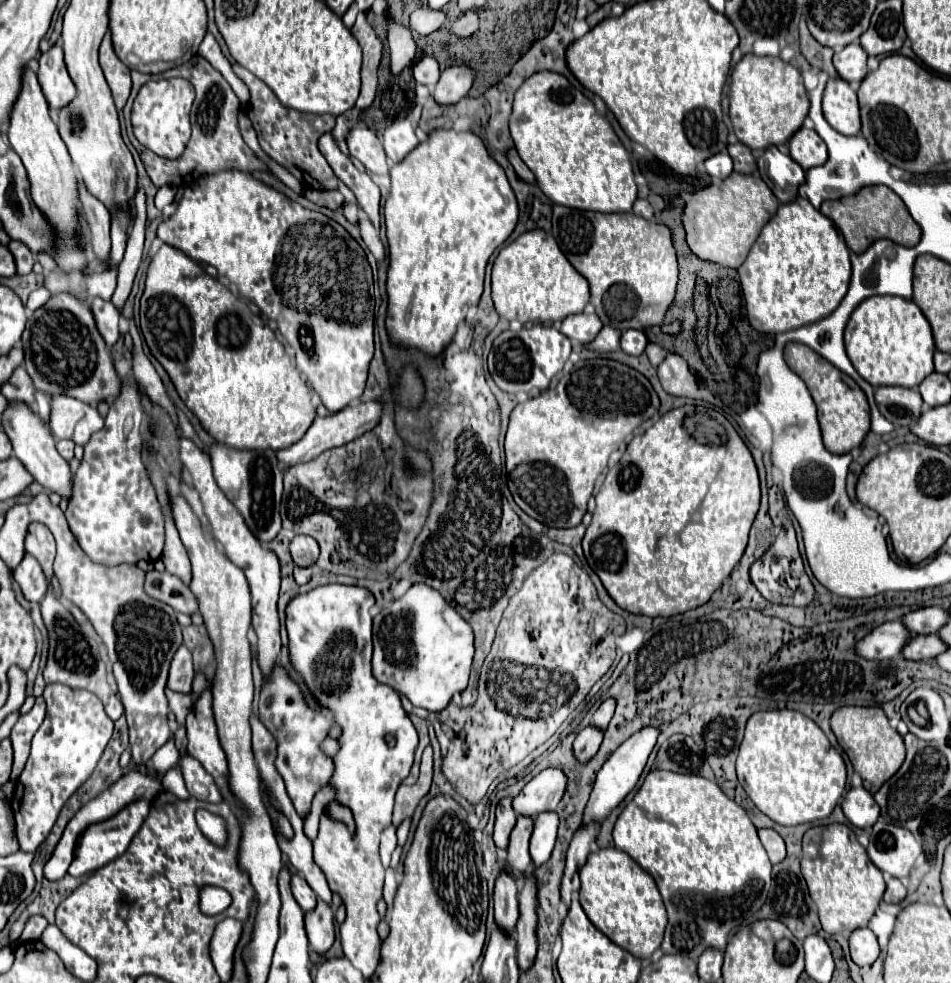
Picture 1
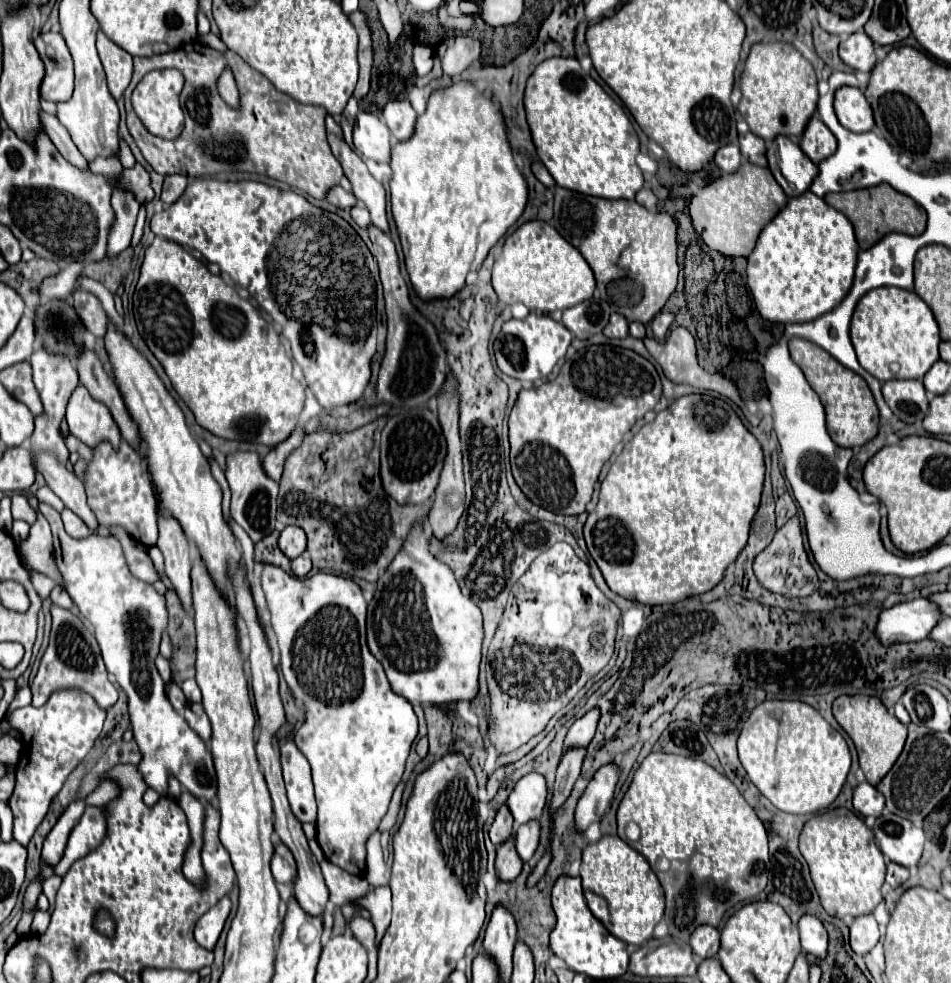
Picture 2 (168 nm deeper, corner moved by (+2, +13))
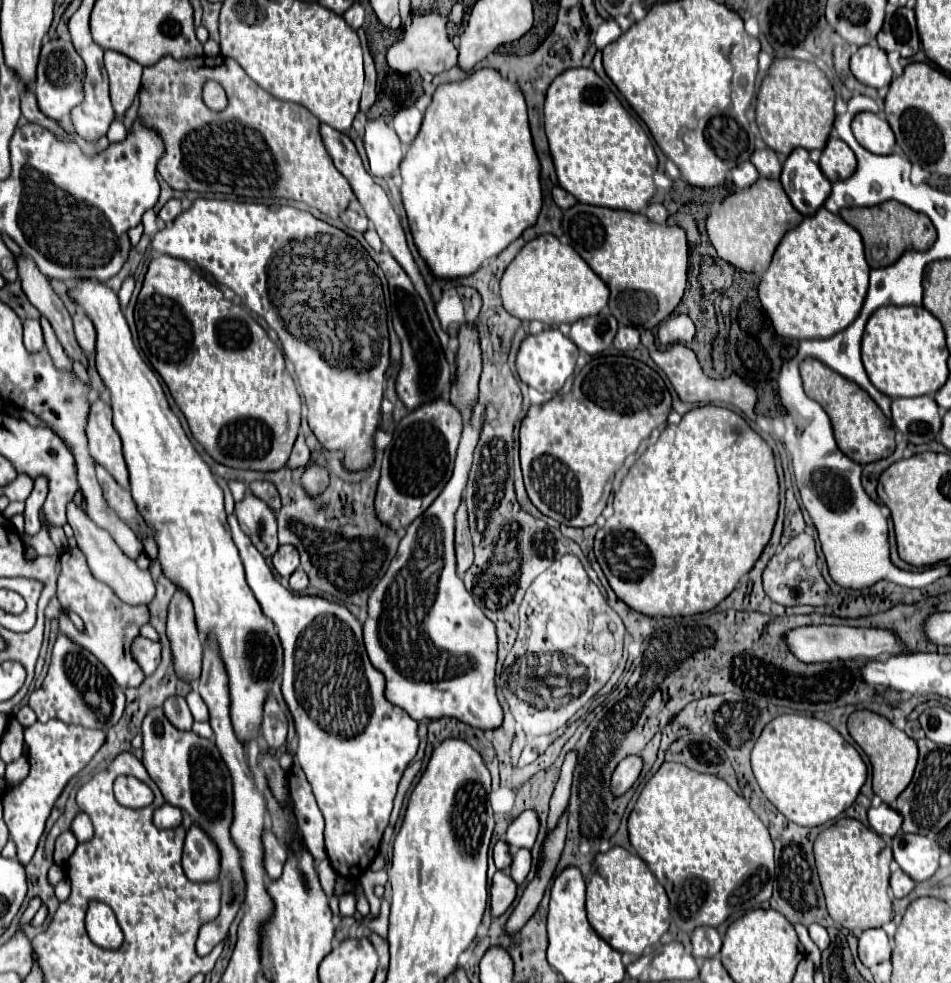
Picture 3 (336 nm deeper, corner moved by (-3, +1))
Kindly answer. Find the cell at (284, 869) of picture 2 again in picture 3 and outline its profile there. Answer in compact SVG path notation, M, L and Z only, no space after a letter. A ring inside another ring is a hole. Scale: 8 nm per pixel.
M266 827L262 833L262 847L264 847L264 871L266 877L278 879L282 875L282 865L286 863L286 849L280 845L276 835Z

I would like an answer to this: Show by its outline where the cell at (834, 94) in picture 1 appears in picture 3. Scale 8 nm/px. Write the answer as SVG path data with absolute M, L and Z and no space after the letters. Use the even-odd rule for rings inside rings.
M876 113L856 115L852 123L852 131L858 143L876 155L890 155L896 145L896 139L888 121Z

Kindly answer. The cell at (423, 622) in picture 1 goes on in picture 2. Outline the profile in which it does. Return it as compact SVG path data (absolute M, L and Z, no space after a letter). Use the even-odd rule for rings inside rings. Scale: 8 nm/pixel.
M417 525L409 535L405 549L397 553L389 569L379 577L375 597L367 611L367 643L375 659L383 665L393 691L407 701L421 705L443 705L459 699L473 699L477 693L481 661L481 623L481 611L461 593L451 569L429 553L429 535L421 525Z

